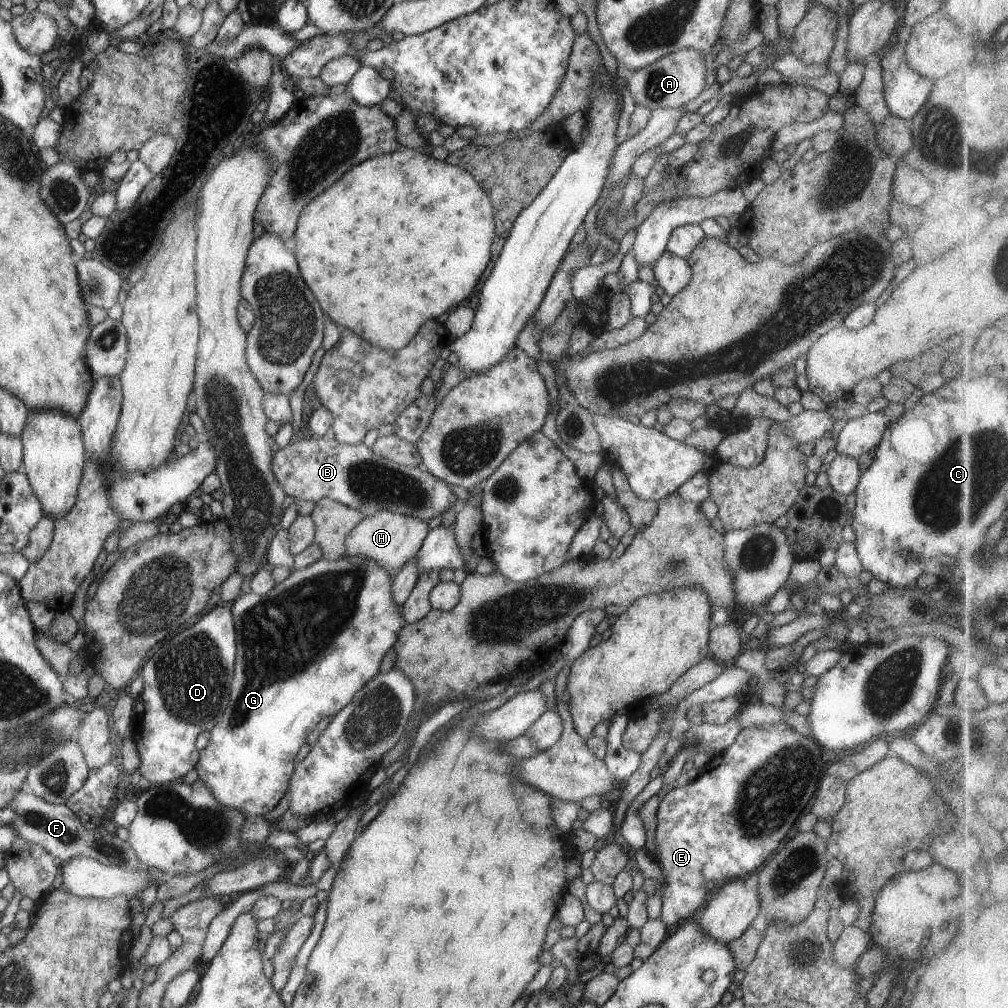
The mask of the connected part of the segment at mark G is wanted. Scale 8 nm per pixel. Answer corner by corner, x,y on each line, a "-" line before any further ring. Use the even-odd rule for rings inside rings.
346,555
338,560
322,558
306,568
292,570
283,582
276,583
272,590
266,594
257,595
246,590
240,598
230,604
230,607
237,638
234,680
230,686
228,706
225,708
220,722
210,730
210,740
207,746
199,751
199,761
195,768
199,778
214,793
218,802
244,811
247,818
251,816
267,817
287,793
289,780
295,769
296,753
306,743
308,734
314,730
322,718
328,718
330,715
333,717
339,710
345,709
345,706
352,702
356,693
380,673
380,662
396,644
399,632
405,625
405,620
402,616
402,609
399,609
393,597
393,577
379,562
364,555
-
318,628
322,630
326,640
318,640

